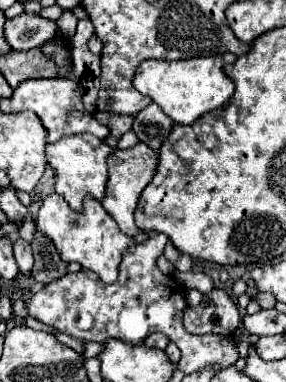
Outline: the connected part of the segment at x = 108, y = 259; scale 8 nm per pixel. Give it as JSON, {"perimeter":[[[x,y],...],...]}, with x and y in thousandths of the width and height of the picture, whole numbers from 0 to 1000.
{"perimeter":[[[182,505],[147,526],[147,542],[126,568],[126,594],[147,615],[175,620],[189,647],[203,652],[210,673],[231,688],[280,688],[294,704],[329,709],[364,741],[399,741],[413,725],[413,694],[427,662],[469,636],[469,620],[427,610],[406,579],[371,558],[350,526],[301,516],[287,558],[266,558],[238,542],[217,510]]]}

